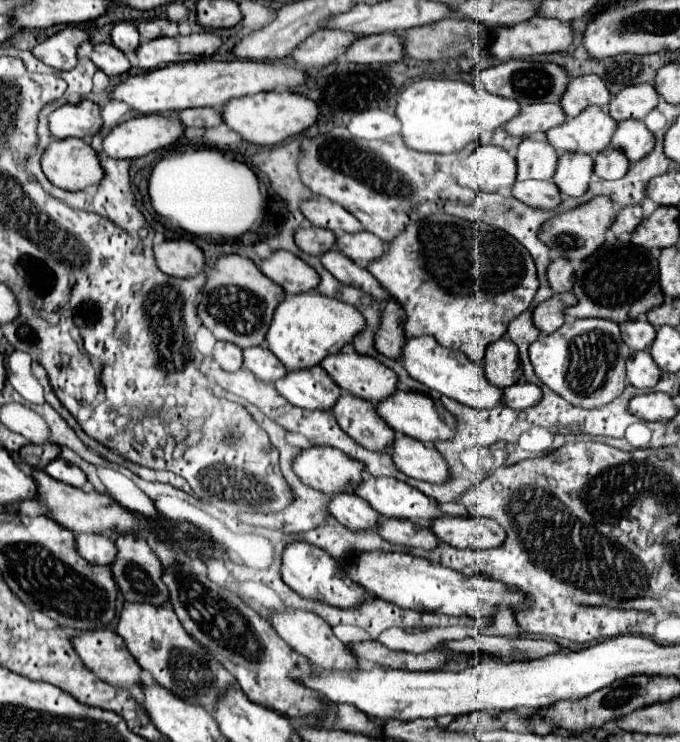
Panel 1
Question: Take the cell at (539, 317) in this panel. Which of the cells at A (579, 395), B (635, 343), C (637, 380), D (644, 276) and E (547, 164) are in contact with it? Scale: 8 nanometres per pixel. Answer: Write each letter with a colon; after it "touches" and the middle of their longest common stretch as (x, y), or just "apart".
A: touches (556, 329)
B: apart
C: apart
D: touches (572, 305)
E: apart

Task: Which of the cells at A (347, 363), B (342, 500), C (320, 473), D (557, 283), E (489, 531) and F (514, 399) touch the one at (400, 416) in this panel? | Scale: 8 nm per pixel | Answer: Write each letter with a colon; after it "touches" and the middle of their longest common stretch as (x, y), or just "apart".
A: touches (386, 398)
B: apart
C: apart
D: apart
E: apart
F: apart

